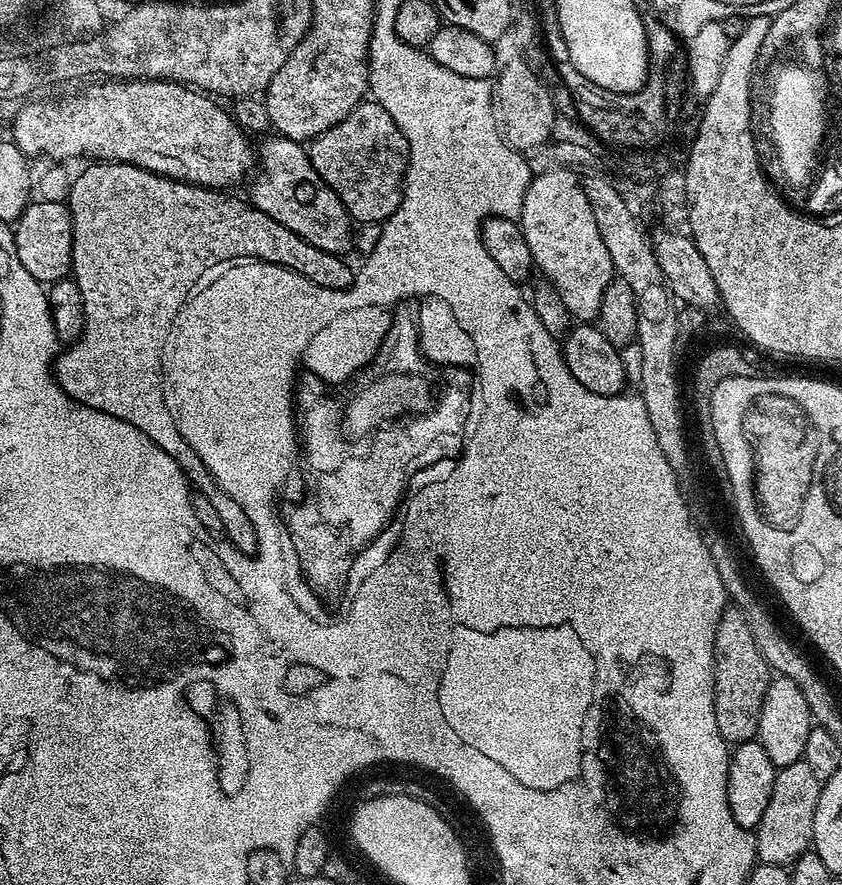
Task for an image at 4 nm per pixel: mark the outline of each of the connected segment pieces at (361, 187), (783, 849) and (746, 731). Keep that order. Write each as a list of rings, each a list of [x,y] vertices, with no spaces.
[[[368,98],[359,104],[353,112],[346,114],[338,126],[330,126],[321,136],[316,136],[307,145],[308,157],[318,170],[322,182],[342,198],[348,215],[357,225],[381,224],[398,210],[398,206],[404,197],[404,181],[408,175],[408,139],[402,134],[398,122],[386,114],[382,105]]]
[[[804,760],[779,769],[774,778],[774,794],[762,813],[762,822],[754,829],[756,838],[756,858],[761,864],[791,866],[812,848],[814,830],[814,810],[818,806],[822,781],[814,778],[810,766]]]
[[[725,607],[716,631],[716,693],[714,694],[714,718],[718,722],[718,731],[730,746],[745,744],[747,740],[756,740],[758,734],[758,718],[762,714],[762,702],[766,698],[770,669],[762,658],[755,642],[755,634],[740,608]]]

